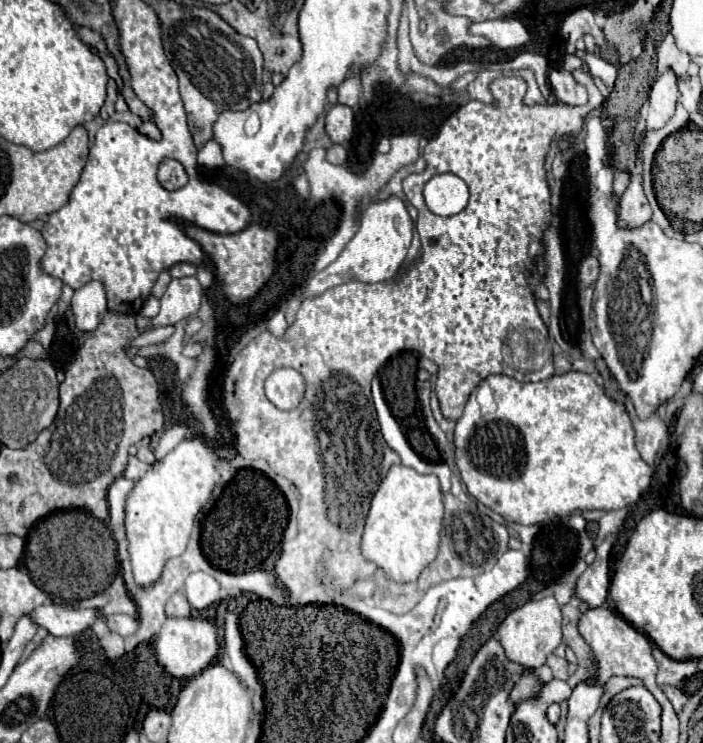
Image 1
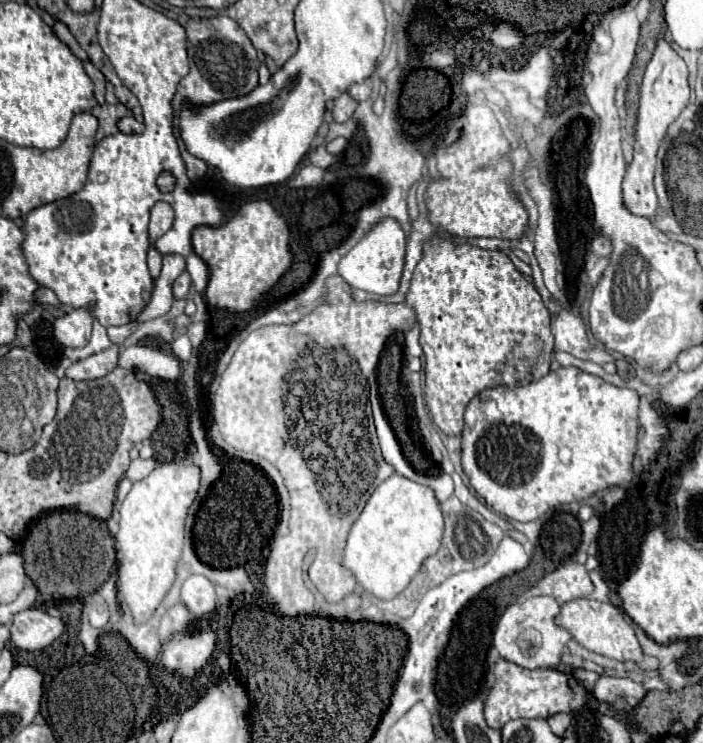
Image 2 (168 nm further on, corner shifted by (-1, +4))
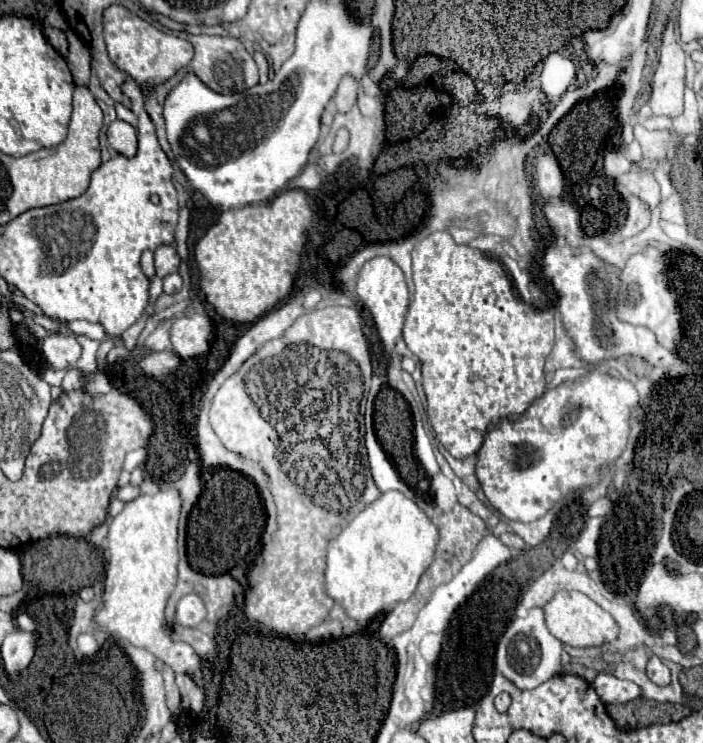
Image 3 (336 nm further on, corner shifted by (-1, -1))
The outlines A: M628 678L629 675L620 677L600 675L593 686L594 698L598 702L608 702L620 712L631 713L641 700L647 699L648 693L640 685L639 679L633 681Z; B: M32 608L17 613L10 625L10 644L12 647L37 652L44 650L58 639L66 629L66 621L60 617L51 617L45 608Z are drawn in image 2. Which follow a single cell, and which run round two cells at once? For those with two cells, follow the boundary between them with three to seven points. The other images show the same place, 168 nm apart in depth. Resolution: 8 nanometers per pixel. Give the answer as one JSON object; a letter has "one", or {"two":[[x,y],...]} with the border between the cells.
{"A":"one","B":"one"}

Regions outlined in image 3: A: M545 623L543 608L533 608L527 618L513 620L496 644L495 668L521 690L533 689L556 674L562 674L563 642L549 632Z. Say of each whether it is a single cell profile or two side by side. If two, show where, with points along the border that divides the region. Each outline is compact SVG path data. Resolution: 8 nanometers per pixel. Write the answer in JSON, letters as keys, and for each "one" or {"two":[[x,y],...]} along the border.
{"A":"one"}

